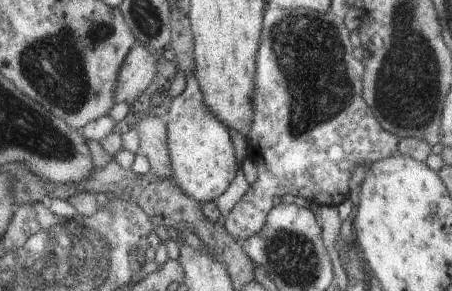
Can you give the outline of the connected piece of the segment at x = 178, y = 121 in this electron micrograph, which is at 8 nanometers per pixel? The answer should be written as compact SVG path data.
M185 75L186 87L169 103L166 123L166 145L170 158L172 178L176 185L199 204L215 200L239 169L228 128L203 102L203 95L193 75Z

